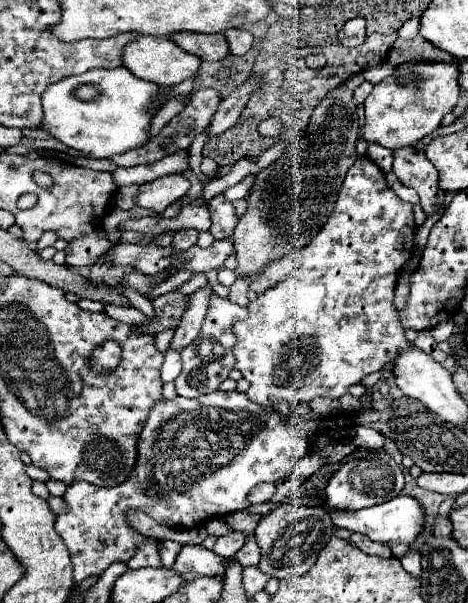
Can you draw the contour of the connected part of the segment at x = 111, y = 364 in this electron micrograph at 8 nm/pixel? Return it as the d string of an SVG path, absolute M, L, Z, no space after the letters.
M105 340L97 346L91 356L91 370L97 374L111 374L121 362L121 344L115 340Z

